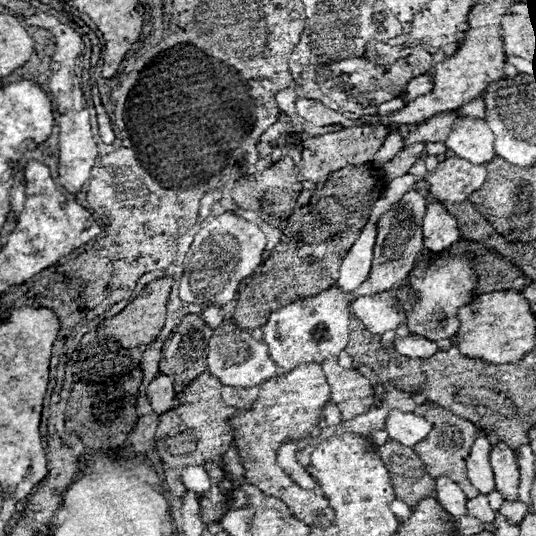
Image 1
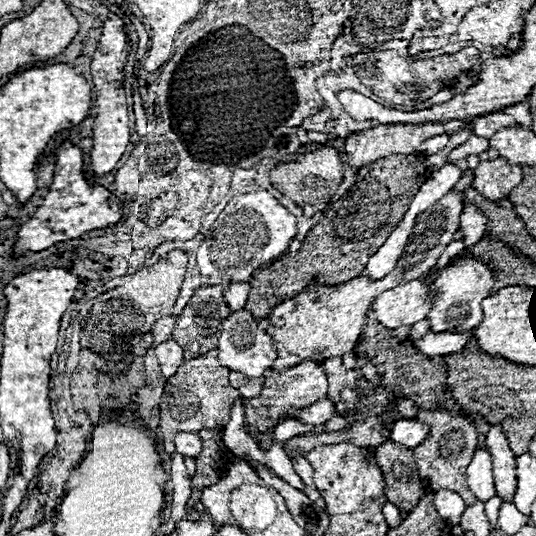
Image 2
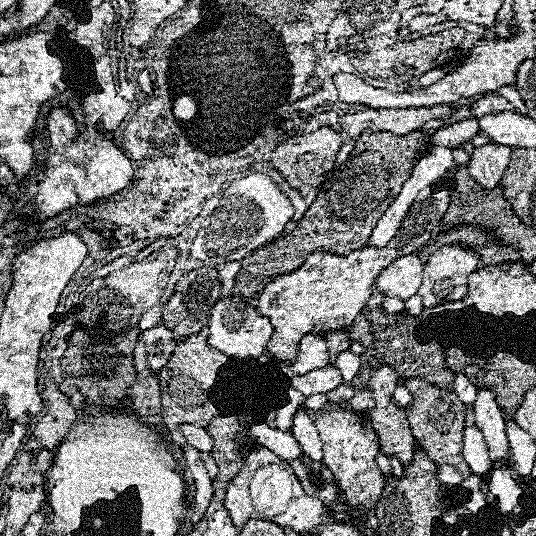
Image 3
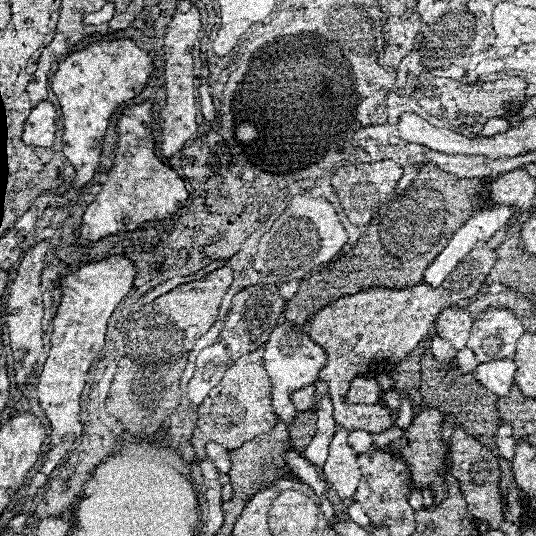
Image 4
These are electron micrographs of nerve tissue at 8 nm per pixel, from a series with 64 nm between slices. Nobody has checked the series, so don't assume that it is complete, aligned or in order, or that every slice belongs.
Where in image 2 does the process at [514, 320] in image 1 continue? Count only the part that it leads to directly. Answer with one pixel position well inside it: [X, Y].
[522, 323]

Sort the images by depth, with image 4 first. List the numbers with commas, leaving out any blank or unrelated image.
4, 3, 2, 1

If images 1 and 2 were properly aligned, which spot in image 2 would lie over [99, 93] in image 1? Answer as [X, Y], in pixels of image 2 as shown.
[141, 85]

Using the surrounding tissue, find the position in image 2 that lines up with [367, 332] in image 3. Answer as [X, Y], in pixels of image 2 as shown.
[367, 362]

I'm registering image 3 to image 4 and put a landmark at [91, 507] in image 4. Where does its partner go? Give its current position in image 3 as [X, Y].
[62, 483]

